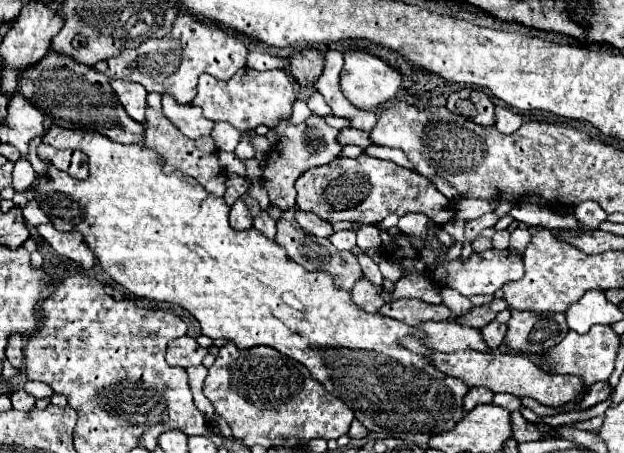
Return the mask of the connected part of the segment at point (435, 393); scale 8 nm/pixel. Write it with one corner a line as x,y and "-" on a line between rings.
52,125
46,135
42,137
42,143
44,145
50,145
50,147
72,147
72,149
78,149
82,153
88,155
88,161
90,161
90,175
88,179
74,179
70,177
68,173
56,169
54,165
46,165
46,173
44,175
38,175
36,181
32,183
32,189
34,189
34,195
36,195
36,201
40,203
40,209
50,217
52,225
58,229
58,231
78,231
82,233
86,245
92,249
92,253
96,255
98,263
102,265
102,269
118,283
122,285
124,289
128,289
130,293
134,293
136,297
144,297
144,299
150,299
150,301
166,301
166,303
176,303
180,307
184,307
186,311
190,311
200,327
202,327
202,333
206,337
212,337
212,339
230,339
234,341
236,345
240,345
240,349
250,349
250,347
256,347
256,345
268,345
268,347
274,347
278,349
280,353
300,361
302,365
308,367
308,371
312,373
312,377
316,381
320,381
328,393
340,397
344,401
344,405
348,405
356,419
368,427
370,431
374,433
386,433
386,435
396,435
396,433
428,433
428,435
434,435
434,433
440,433
440,431
448,431
452,429
458,419
464,417
464,407
462,407
462,399
468,391
468,385
462,383
460,379
454,379
454,377
448,377
444,375
442,371
436,371
426,359
424,355
416,355
408,349
404,349
398,341
400,337
406,337
406,335
416,335
420,337
422,333
416,329
416,327
408,327
396,319
390,319
390,317
384,317
384,315
378,315
378,313
364,313
362,309
358,309
354,303
352,303
352,297
350,297
350,291
344,291
344,289
336,289
334,287
334,281
328,273
324,271
306,271
302,265
294,263
288,259
286,255
286,249
276,245
274,241
268,241
262,233
258,233
256,229
248,229
248,231
234,231
230,225
228,225
228,217
226,217
226,203
224,199
220,197
214,197
210,193
206,193
196,181
194,177
188,177
180,171
174,171
170,175
164,175
162,173
162,161
158,157
156,151
144,147
144,145
122,145
122,143
116,143
96,131
86,131
86,129
62,129
58,125

